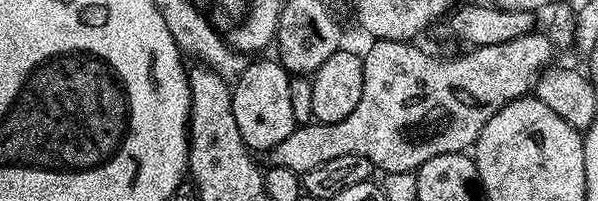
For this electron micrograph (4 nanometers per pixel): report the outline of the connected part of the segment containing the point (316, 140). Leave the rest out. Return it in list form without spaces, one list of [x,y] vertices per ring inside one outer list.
[[[532,32],[526,34],[525,36],[517,36],[517,40],[509,40],[505,44],[493,44],[492,46],[476,46],[474,48],[468,49],[466,52],[468,54],[463,54],[460,58],[451,58],[448,62],[442,62],[439,58],[430,58],[421,47],[415,46],[419,44],[412,44],[411,42],[394,42],[388,38],[382,40],[375,40],[370,43],[371,47],[368,48],[367,54],[362,55],[363,59],[363,71],[365,72],[365,84],[363,85],[363,91],[361,92],[361,100],[357,100],[357,108],[353,108],[353,112],[349,112],[349,116],[345,116],[345,120],[341,120],[337,124],[325,124],[324,122],[310,121],[306,124],[296,125],[293,132],[289,132],[289,136],[285,136],[285,140],[281,140],[281,144],[276,146],[269,151],[269,162],[272,166],[280,166],[281,168],[289,168],[289,172],[297,172],[300,176],[313,172],[313,168],[321,168],[321,164],[329,164],[329,160],[337,160],[337,156],[365,156],[372,164],[372,167],[376,171],[383,170],[384,175],[392,174],[393,172],[415,172],[421,164],[425,164],[425,160],[433,160],[433,156],[441,156],[442,154],[461,154],[470,151],[474,147],[476,140],[481,136],[481,128],[485,128],[485,124],[489,124],[489,120],[494,116],[498,110],[505,104],[509,104],[513,100],[518,98],[526,98],[528,95],[534,91],[535,84],[539,80],[539,75],[543,73],[544,70],[548,69],[552,65],[553,59],[551,59],[551,53],[553,53],[553,47],[551,44],[550,37],[546,33],[539,34],[540,32]]]

